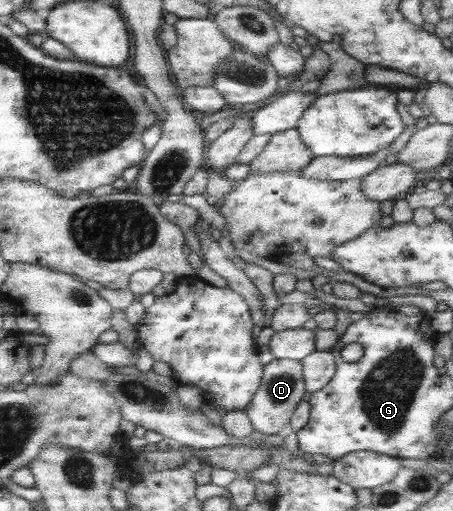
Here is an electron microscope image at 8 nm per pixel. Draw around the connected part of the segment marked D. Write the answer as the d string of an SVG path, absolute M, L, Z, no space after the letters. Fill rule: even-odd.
M274 359L264 366L263 379L258 391L244 411L258 435L280 435L288 431L289 421L294 410L306 395L301 361Z

